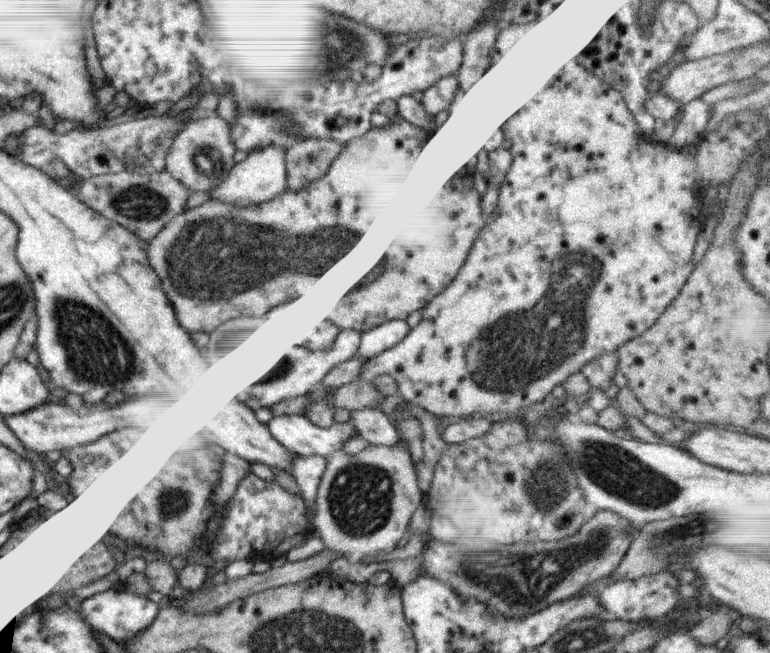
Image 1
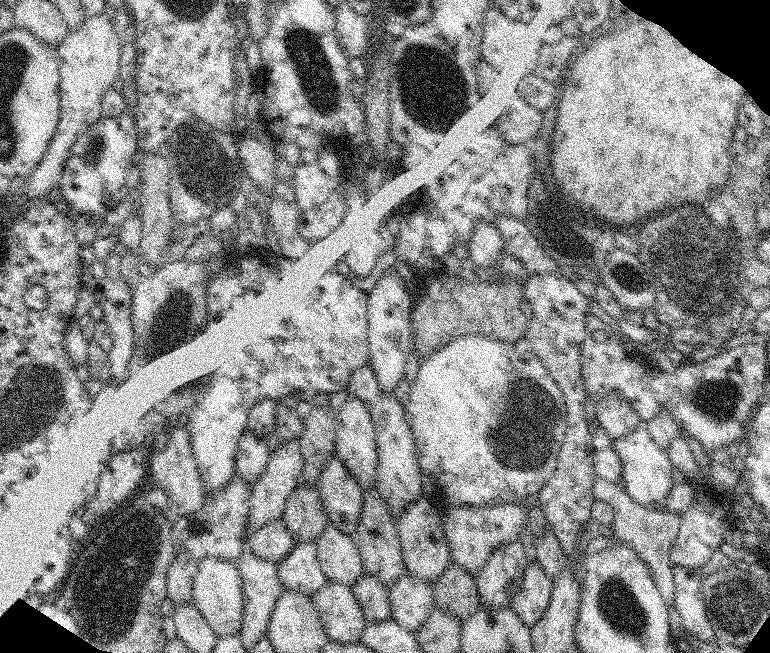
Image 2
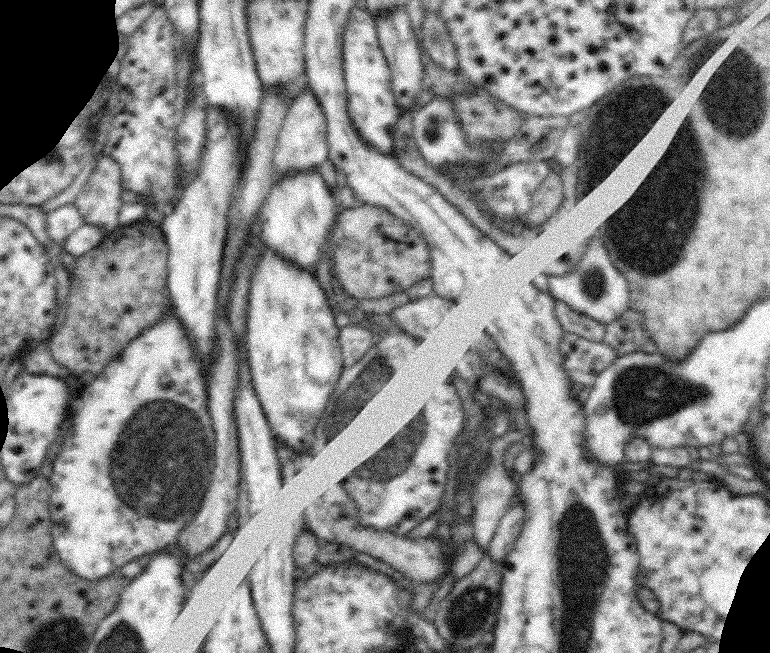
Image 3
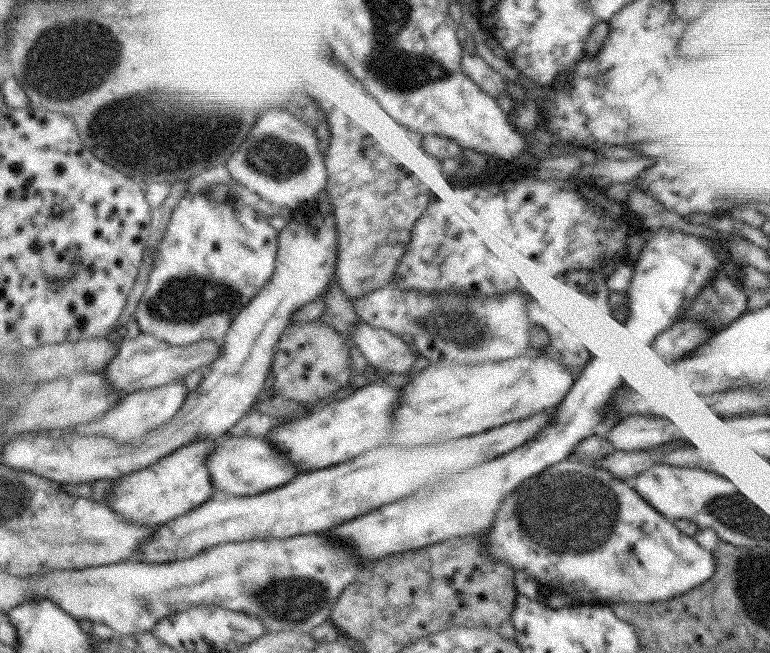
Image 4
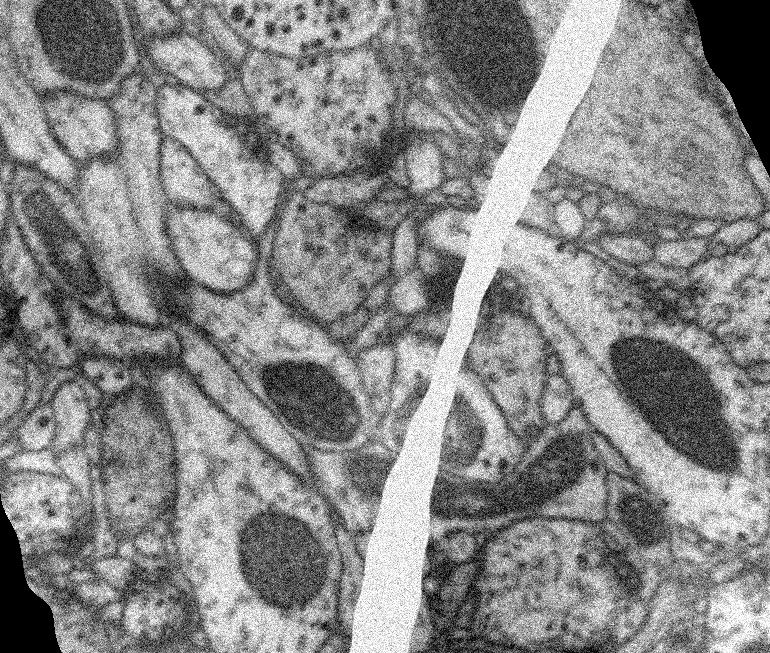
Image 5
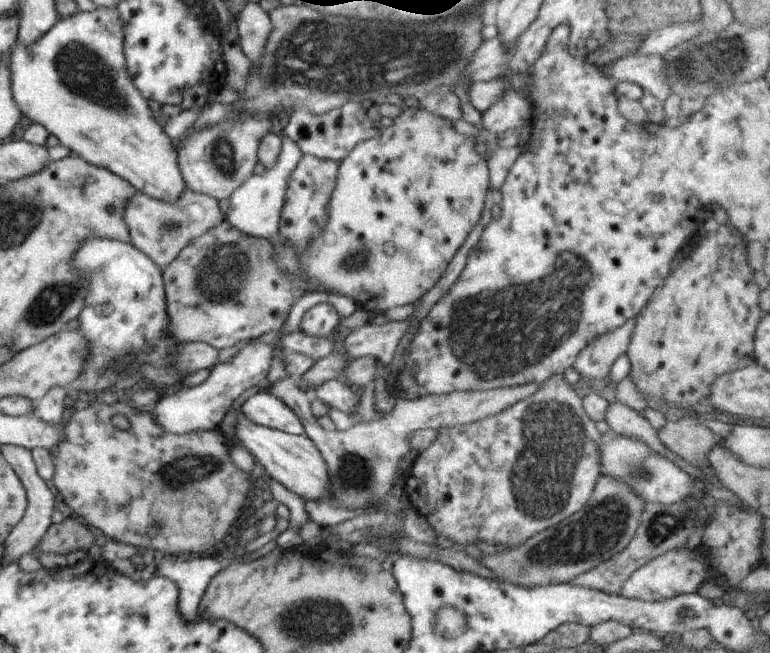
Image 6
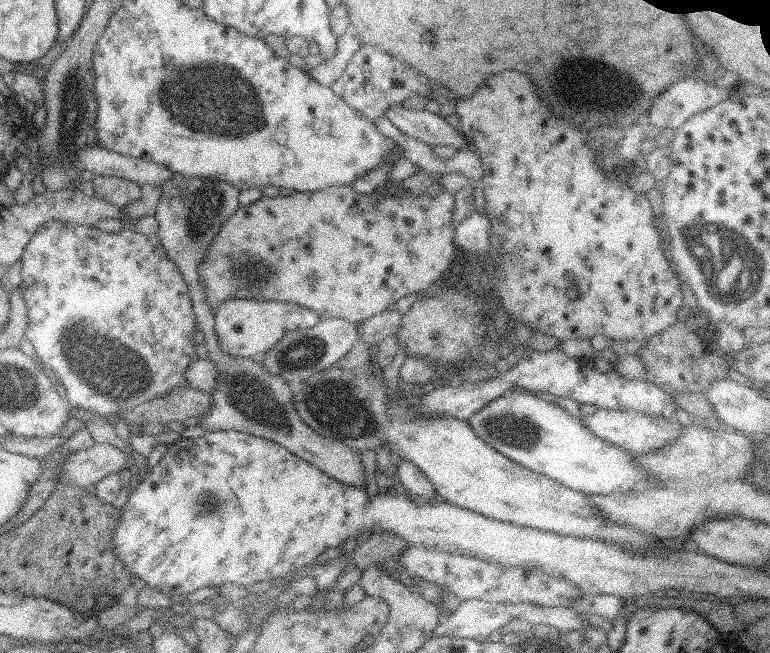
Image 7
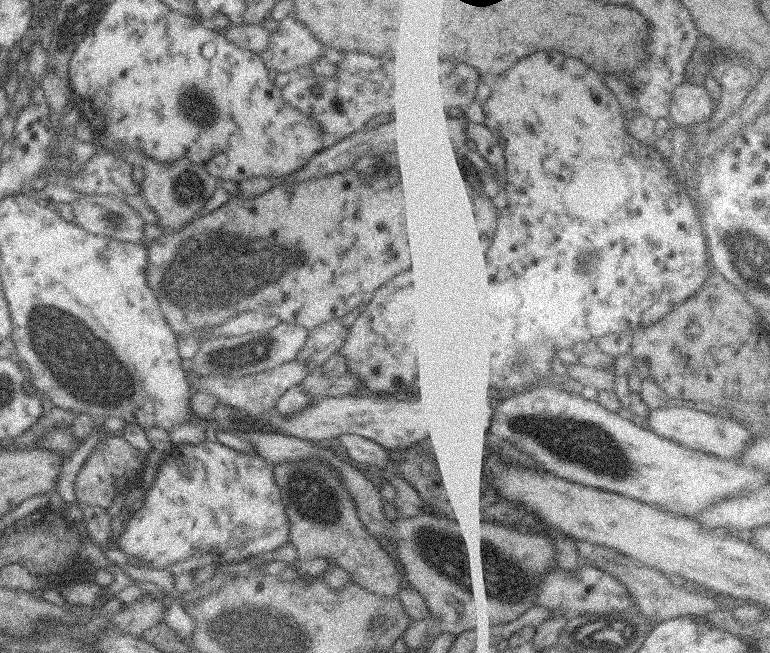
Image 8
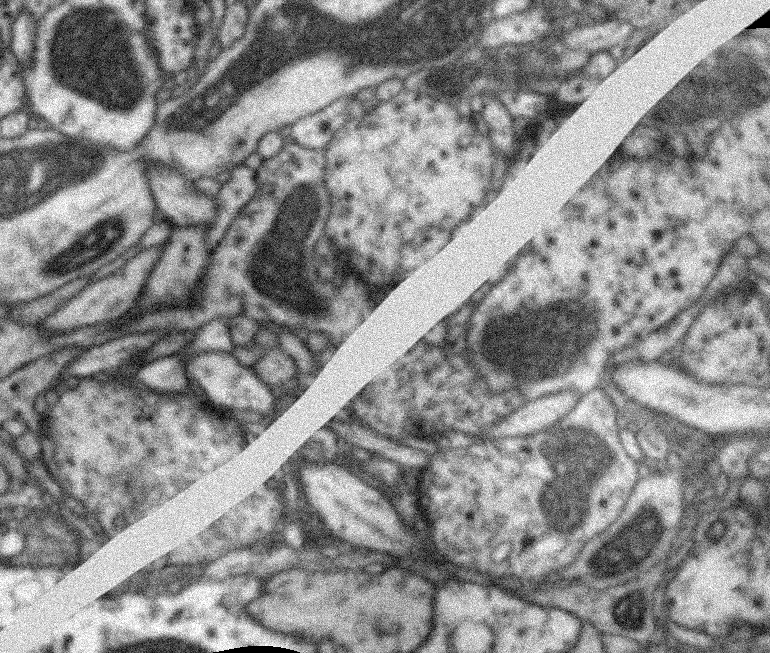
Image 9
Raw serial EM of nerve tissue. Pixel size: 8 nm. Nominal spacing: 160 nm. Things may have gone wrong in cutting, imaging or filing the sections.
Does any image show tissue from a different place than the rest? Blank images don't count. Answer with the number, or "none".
2

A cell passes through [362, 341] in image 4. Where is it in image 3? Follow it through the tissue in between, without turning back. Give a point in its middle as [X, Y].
[355, 343]

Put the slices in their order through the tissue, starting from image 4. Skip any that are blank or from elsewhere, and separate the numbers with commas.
4, 3, 5, 7, 8, 1, 6, 9

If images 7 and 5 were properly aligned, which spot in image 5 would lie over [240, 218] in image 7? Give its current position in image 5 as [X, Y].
[550, 413]

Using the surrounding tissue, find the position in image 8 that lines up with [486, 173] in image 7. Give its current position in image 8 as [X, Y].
[511, 172]

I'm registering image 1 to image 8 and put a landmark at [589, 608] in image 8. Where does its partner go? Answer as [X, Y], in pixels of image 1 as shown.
[584, 613]

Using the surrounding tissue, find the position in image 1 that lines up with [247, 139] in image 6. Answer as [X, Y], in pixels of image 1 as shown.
[234, 126]

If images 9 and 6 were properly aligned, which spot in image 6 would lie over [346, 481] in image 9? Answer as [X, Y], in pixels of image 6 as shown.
[333, 466]

